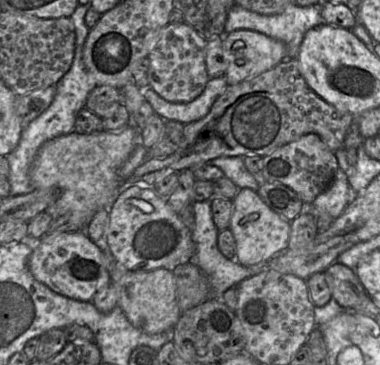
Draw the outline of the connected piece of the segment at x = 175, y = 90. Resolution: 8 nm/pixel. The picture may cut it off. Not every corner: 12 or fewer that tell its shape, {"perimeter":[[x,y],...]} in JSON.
{"perimeter":[[168,23],[149,52],[148,85],[169,102],[210,79],[205,40]]}

